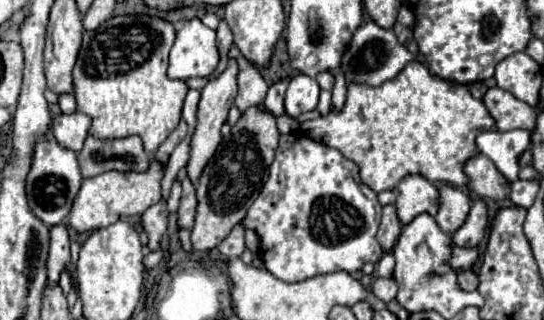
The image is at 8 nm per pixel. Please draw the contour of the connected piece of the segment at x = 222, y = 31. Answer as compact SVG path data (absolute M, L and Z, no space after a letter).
M221 19L219 27L217 27L217 47L219 47L219 53L221 53L221 65L223 67L227 65L227 49L231 47L231 43L233 43L233 33L231 33L229 25Z

